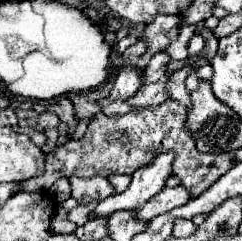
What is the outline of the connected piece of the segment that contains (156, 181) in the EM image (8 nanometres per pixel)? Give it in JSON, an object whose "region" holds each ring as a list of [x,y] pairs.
{"region":[[[166,151],[154,157],[148,165],[140,167],[132,175],[132,183],[124,193],[116,193],[98,203],[98,207],[94,209],[94,217],[108,217],[116,211],[142,207],[148,199],[152,199],[156,193],[164,189],[166,179],[172,175],[172,161],[174,153]]]}

